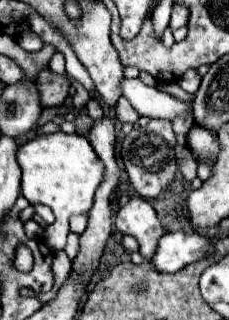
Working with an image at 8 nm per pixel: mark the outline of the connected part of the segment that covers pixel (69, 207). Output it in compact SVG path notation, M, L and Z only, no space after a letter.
M51 133L27 141L19 149L19 165L23 169L21 193L29 199L31 205L43 203L49 205L55 213L55 223L48 225L43 234L45 244L53 251L63 250L69 234L69 217L87 215L93 207L95 191L103 181L105 165L93 151L89 139L67 133Z

